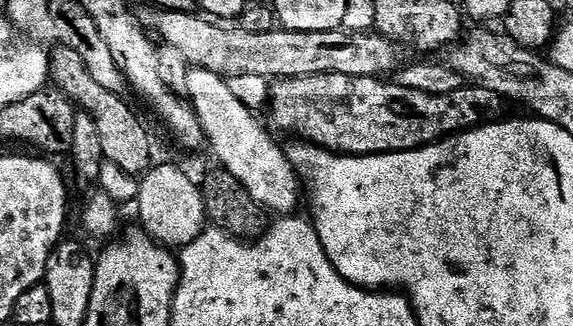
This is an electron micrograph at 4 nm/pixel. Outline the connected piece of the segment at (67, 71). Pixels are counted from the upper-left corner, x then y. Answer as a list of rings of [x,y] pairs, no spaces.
[[[63,55],[53,56],[50,61],[50,81],[61,93],[68,96],[69,101],[77,110],[89,113],[94,121],[94,127],[98,127],[98,135],[102,139],[102,155],[109,166],[121,169],[129,173],[133,179],[139,178],[148,172],[154,164],[152,158],[152,137],[148,129],[136,118],[135,113],[124,103],[124,97],[119,93],[106,91],[101,87],[90,71],[81,64],[76,57]]]

